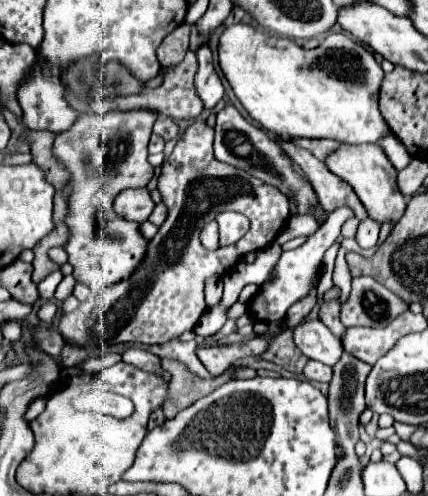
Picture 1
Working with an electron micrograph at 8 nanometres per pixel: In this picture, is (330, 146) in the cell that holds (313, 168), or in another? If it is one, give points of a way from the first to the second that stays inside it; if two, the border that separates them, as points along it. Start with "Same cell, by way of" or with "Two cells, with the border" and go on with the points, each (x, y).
Two cells, with the border (287, 140), (302, 149), (307, 149), (320, 161), (325, 162)

